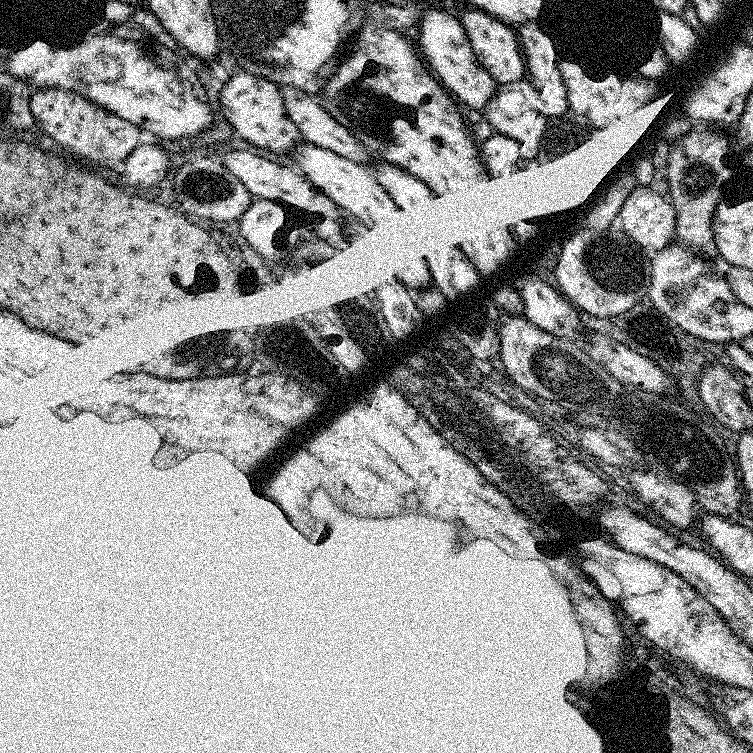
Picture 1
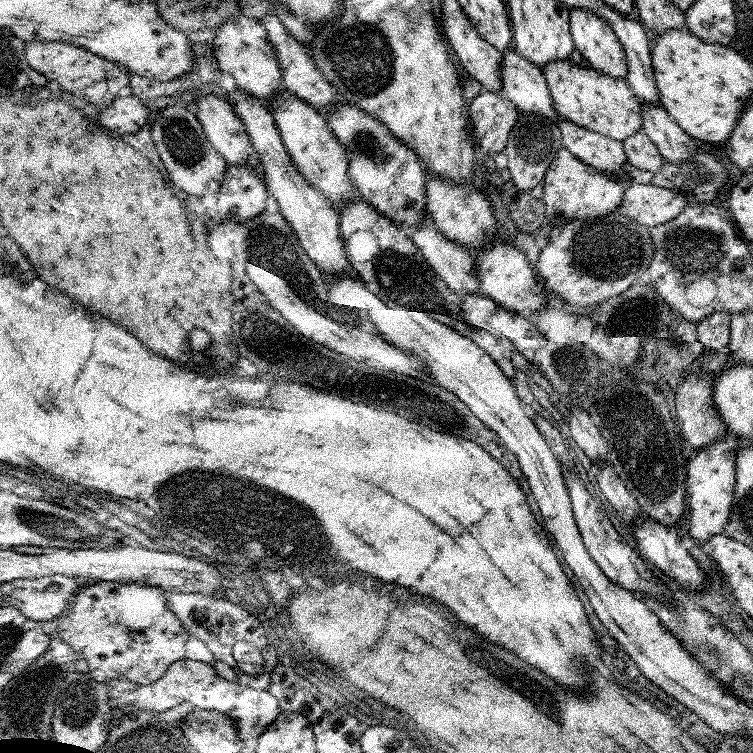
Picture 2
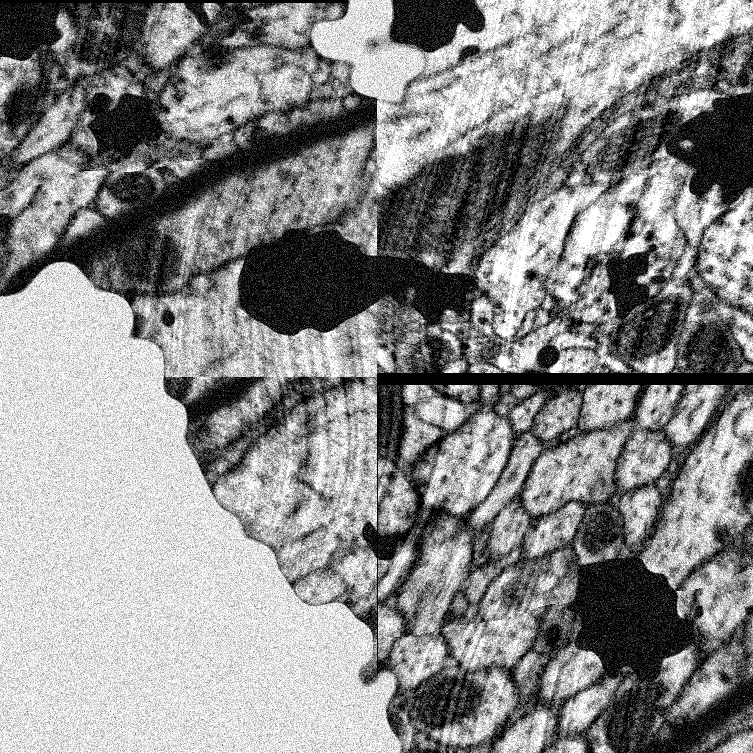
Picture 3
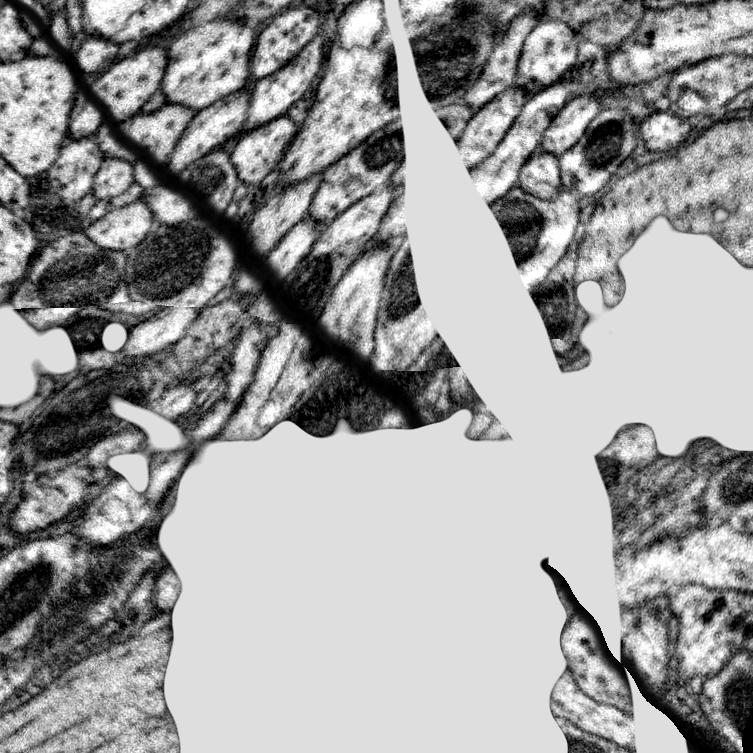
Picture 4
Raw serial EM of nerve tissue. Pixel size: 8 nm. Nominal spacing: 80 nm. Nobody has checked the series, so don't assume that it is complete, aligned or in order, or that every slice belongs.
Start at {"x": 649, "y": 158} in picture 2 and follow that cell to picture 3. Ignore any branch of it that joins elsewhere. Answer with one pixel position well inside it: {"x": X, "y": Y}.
{"x": 507, "y": 531}

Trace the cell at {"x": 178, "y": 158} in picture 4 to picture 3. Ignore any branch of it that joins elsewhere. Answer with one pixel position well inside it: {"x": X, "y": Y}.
{"x": 644, "y": 457}

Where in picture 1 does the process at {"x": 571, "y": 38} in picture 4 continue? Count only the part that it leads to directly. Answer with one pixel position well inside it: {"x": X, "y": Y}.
{"x": 252, "y": 107}

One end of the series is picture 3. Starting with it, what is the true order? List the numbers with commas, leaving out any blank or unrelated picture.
3, 1, 2, 4

